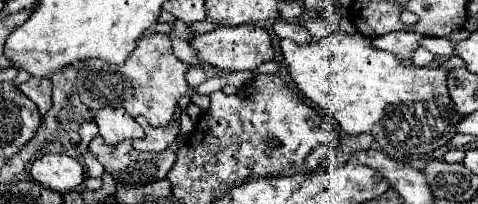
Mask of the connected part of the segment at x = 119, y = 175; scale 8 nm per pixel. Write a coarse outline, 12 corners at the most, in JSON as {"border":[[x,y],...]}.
{"border":[[131,141],[91,153],[115,185],[139,187],[165,179],[175,151],[145,153]]}

